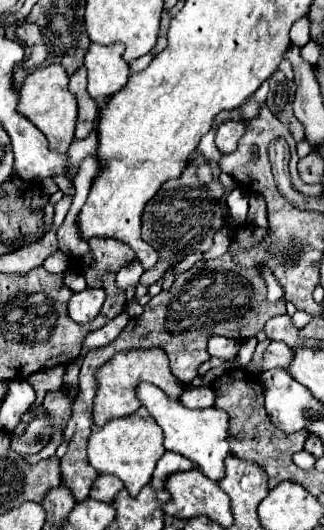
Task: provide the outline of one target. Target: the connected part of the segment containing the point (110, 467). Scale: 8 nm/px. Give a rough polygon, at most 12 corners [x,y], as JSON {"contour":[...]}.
{"contour":[[140,406],[94,426],[88,462],[130,496],[166,452],[162,428]]}

